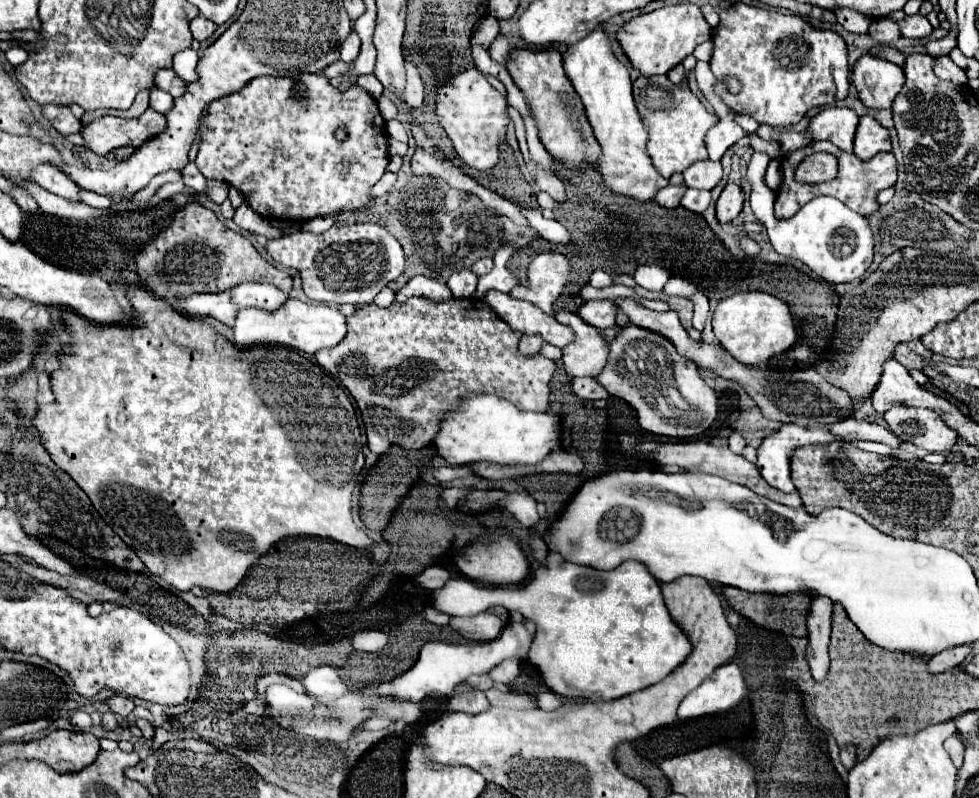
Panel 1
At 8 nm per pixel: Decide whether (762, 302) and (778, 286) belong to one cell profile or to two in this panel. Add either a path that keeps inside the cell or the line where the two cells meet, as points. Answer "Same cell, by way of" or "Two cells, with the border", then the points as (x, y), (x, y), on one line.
Two cells, with the border (719, 302), (736, 293), (761, 291), (769, 293), (787, 303), (795, 323), (797, 341), (784, 354)

